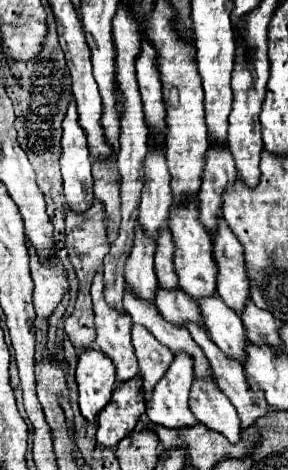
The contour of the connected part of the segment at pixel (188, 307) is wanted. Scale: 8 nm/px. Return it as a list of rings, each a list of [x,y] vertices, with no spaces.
[[[158,285],[156,307],[166,321],[172,321],[176,325],[184,325],[184,321],[194,321],[204,325],[198,303],[192,297],[188,297],[182,289],[164,289]]]

